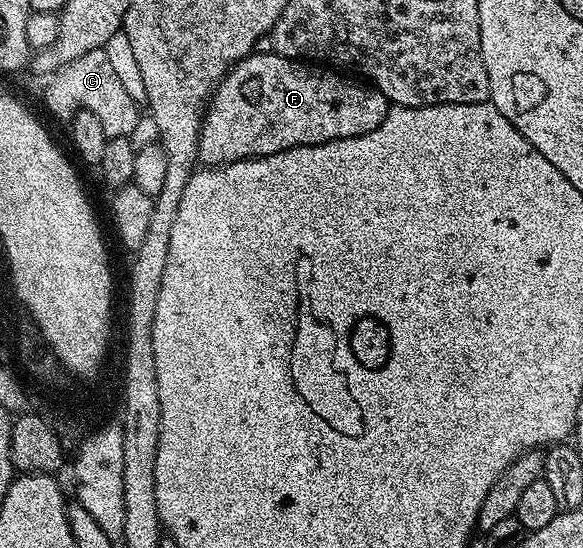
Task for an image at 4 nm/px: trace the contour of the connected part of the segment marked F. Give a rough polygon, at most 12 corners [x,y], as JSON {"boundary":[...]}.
{"boundary":[[252,54],[205,109],[224,167],[379,129],[389,99],[325,65]]}

